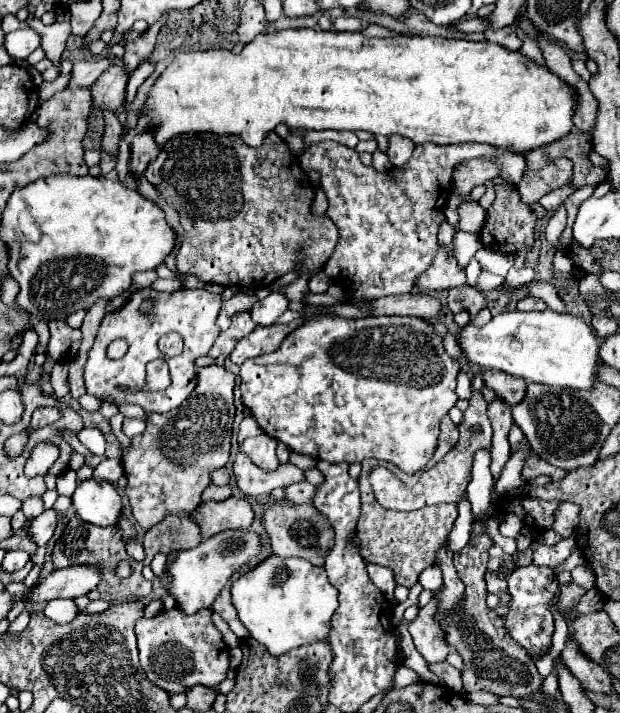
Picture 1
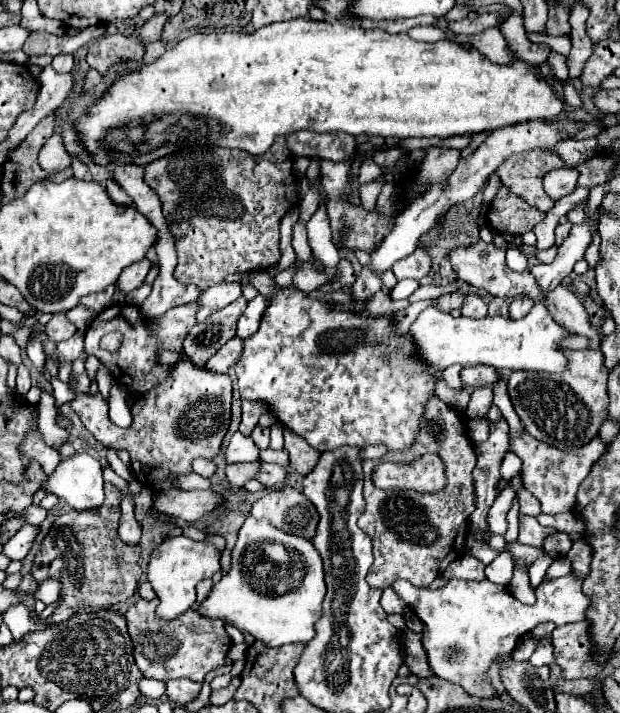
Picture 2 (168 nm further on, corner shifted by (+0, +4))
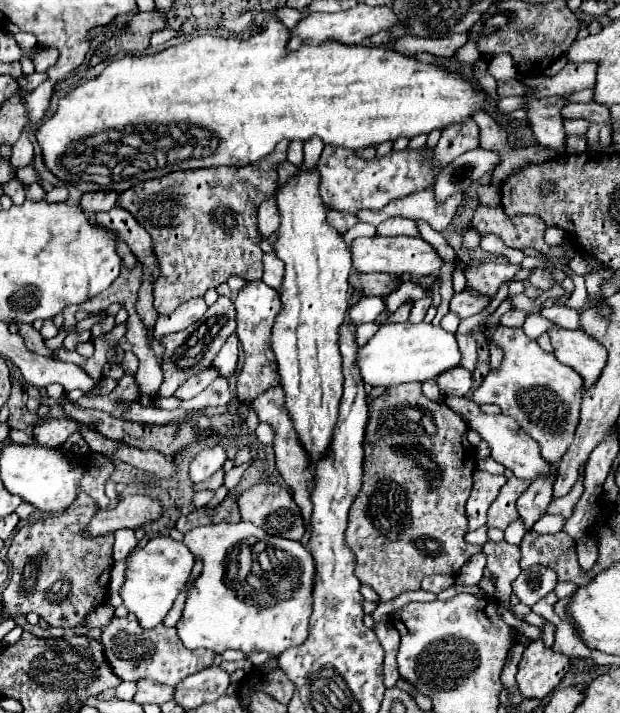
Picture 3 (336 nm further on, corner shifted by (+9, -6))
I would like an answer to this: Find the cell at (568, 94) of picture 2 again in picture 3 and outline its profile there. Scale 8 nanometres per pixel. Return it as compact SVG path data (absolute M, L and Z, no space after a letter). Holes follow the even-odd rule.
M564 118L564 130L566 130L566 134L570 134L570 132L582 134L584 132L584 136L586 136L588 126L590 124L586 120L580 120L580 118Z

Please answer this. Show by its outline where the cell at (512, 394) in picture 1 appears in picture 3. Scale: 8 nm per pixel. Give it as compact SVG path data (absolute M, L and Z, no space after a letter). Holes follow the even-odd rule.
M458 366L456 370L448 370L448 374L440 374L436 382L442 390L442 396L468 396L474 384L474 374Z

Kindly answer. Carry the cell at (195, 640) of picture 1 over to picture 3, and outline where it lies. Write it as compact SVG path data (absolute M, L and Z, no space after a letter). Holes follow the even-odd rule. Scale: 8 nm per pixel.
M128 614L126 618L114 616L108 626L104 626L100 640L104 640L104 650L108 654L108 662L112 662L112 668L116 670L116 676L120 680L132 680L138 682L142 678L154 680L158 684L176 686L184 678L188 678L194 672L204 670L206 666L214 664L214 652L212 650L188 650L176 636L176 628L156 626L150 630L144 630L134 614Z

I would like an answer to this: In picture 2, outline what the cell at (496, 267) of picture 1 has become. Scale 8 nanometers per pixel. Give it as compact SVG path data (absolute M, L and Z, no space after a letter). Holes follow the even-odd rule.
M509 248L507 250L507 266L511 268L511 270L515 270L515 272L519 272L519 270L525 270L527 268L527 258L525 258L525 254L519 250L519 248Z

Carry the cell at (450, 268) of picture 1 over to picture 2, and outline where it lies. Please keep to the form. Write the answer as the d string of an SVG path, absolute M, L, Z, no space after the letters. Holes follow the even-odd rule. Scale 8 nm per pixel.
M415 250L411 256L399 260L397 264L393 264L391 270L397 276L397 280L403 280L403 278L421 280L431 270L431 258L425 254L425 250Z

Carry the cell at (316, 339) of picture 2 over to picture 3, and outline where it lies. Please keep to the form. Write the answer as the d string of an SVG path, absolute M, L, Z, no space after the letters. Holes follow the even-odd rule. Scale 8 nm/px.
M254 280L248 282L248 286L236 294L234 306L236 306L236 322L238 322L236 334L244 348L244 366L236 374L234 396L238 398L238 402L252 402L266 390L280 386L278 362L272 350L272 326L282 310L282 300L274 288L266 286L262 280Z

